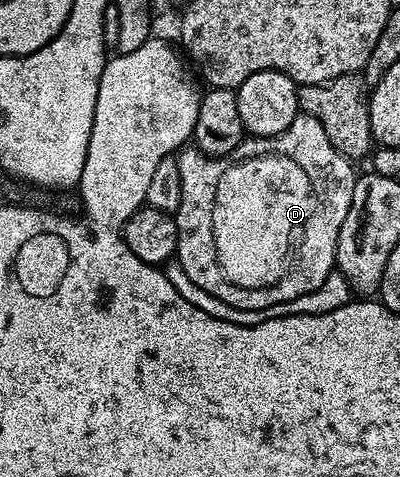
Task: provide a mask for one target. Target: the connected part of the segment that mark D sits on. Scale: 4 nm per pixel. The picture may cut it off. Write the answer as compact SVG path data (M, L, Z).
M300 113L289 125L289 129L276 135L244 138L243 142L237 144L228 155L206 155L204 151L191 145L178 152L177 162L181 175L181 205L173 213L179 234L177 262L181 265L181 269L185 269L185 273L189 273L189 281L193 281L193 285L201 285L205 293L213 293L213 297L245 313L254 313L275 309L280 303L288 303L294 299L300 299L302 295L311 294L327 280L331 271L336 270L337 237L341 233L342 223L345 222L345 213L349 213L349 201L353 201L353 185L357 178L357 171L351 168L354 167L352 160L342 155L329 141L317 117Z

